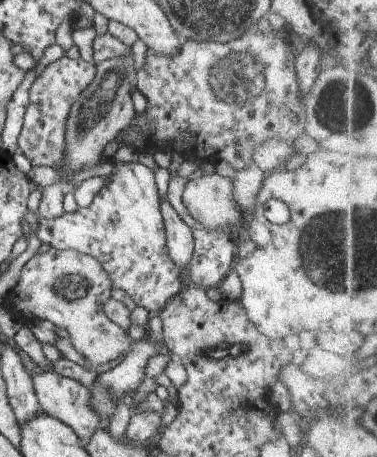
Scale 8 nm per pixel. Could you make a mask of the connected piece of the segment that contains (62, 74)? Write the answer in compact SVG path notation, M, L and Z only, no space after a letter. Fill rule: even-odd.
M81 57L61 58L49 63L36 76L29 87L27 108L23 114L21 132L17 136L20 152L29 160L31 166L45 166L57 170L57 166L65 164L65 120L69 116L71 104L89 86L95 76L94 62L85 62Z

